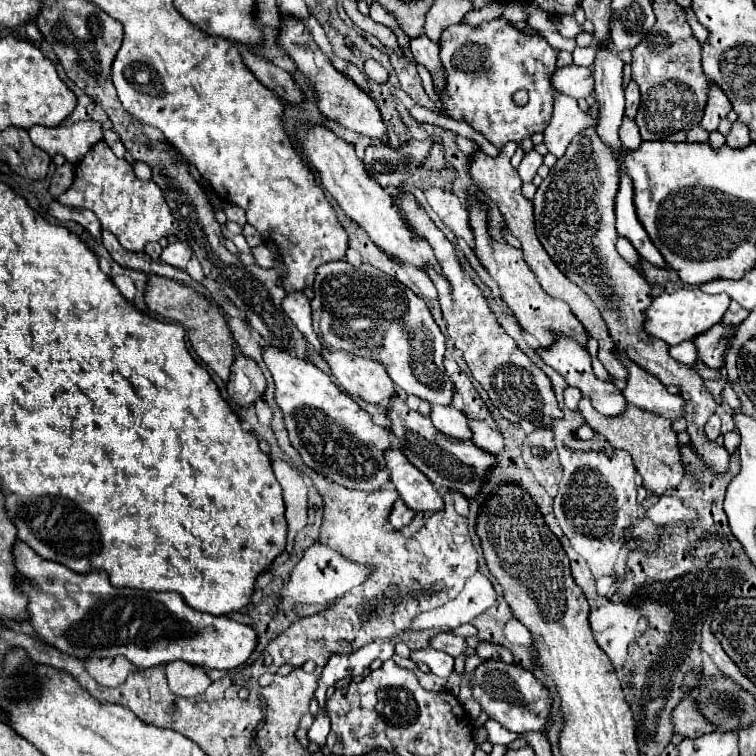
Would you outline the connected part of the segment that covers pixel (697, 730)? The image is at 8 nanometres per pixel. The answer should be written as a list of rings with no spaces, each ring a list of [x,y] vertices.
[[[684,698],[674,710],[672,710],[672,726],[674,726],[674,734],[680,734],[684,738],[696,738],[702,734],[708,734],[714,730],[714,726],[710,722],[706,722],[706,718],[700,716],[700,712],[694,708],[694,700]]]

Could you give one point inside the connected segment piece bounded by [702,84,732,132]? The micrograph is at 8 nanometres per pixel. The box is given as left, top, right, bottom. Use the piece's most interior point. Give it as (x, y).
(718, 106)

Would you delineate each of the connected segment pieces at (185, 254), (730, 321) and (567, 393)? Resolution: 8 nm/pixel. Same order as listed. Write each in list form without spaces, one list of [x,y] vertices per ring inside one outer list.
[[[180,240],[174,242],[174,244],[168,244],[168,246],[164,248],[162,256],[160,256],[160,260],[162,260],[164,264],[170,264],[170,266],[182,268],[182,270],[186,270],[186,264],[188,264],[190,258],[192,258],[192,252],[190,252],[188,246],[182,244]]]
[[[732,302],[730,308],[726,310],[726,316],[722,318],[722,322],[728,324],[728,326],[738,326],[746,316],[748,316],[748,310],[744,310],[740,304]]]
[[[566,388],[564,390],[564,402],[570,410],[578,410],[578,400],[582,398],[582,392],[578,392],[578,388]]]

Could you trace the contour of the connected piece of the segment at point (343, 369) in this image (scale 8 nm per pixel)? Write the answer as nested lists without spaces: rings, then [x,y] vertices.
[[[322,348],[320,356],[330,366],[338,386],[350,396],[358,396],[370,404],[382,404],[396,392],[386,370],[374,360],[360,356],[352,360],[350,352],[330,352],[326,348]]]

